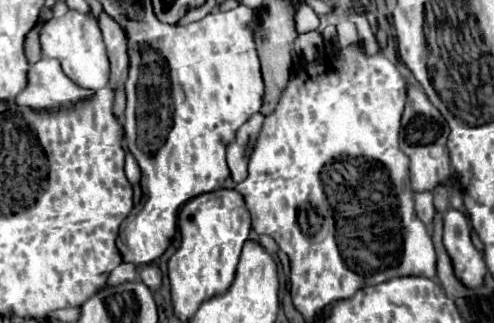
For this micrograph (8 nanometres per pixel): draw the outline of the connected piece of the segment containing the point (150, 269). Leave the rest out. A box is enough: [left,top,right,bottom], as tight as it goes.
[140,264,162,292]

